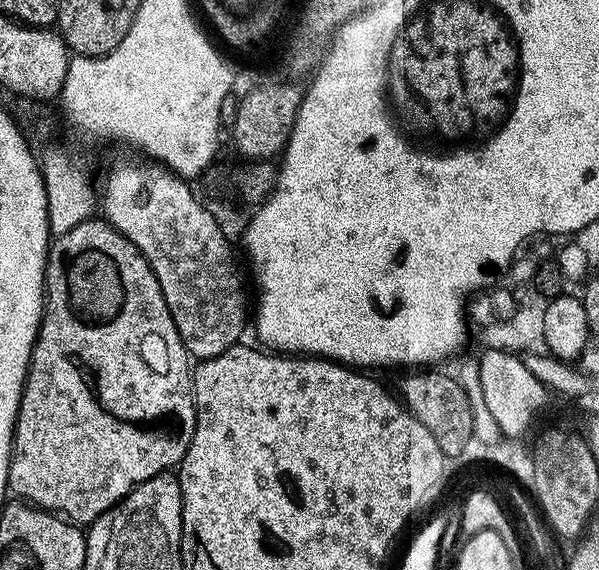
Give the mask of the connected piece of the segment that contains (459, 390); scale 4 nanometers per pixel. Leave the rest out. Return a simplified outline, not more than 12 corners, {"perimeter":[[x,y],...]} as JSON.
{"perimeter":[[442,370],[403,376],[398,394],[447,459],[473,437],[462,386]]}

